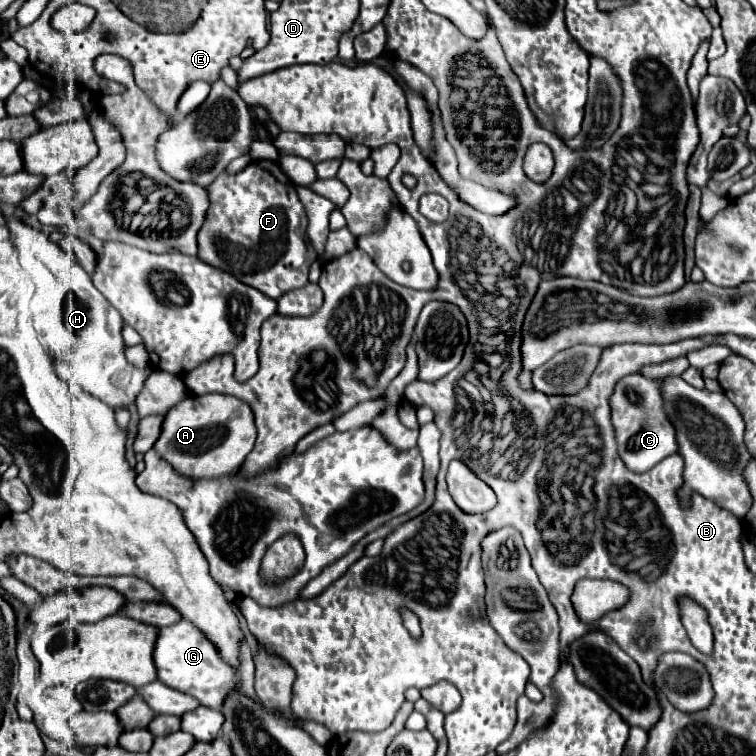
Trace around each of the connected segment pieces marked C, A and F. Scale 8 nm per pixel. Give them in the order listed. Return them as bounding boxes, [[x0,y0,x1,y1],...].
[[611,374,677,472],[155,394,257,478],[197,160,315,298]]

